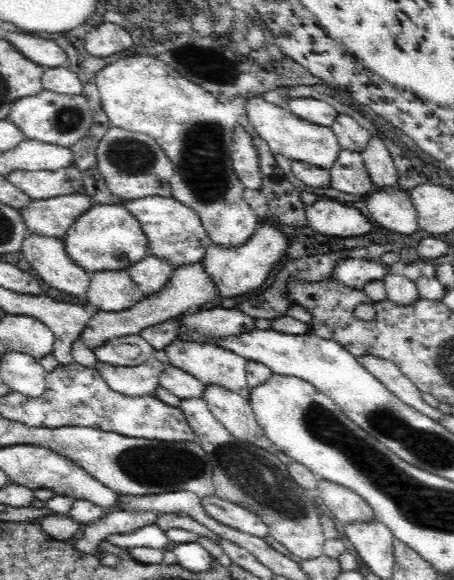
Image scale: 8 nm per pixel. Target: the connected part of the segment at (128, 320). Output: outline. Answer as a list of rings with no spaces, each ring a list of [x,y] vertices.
[[[203,260],[176,267],[171,277],[160,292],[146,296],[129,309],[120,312],[95,311],[90,322],[87,322],[86,328],[83,328],[81,339],[85,340],[91,349],[96,348],[116,336],[138,335],[142,328],[177,318],[194,309],[208,307],[219,300],[220,291],[216,287],[216,282],[212,281],[212,277],[206,273]]]

